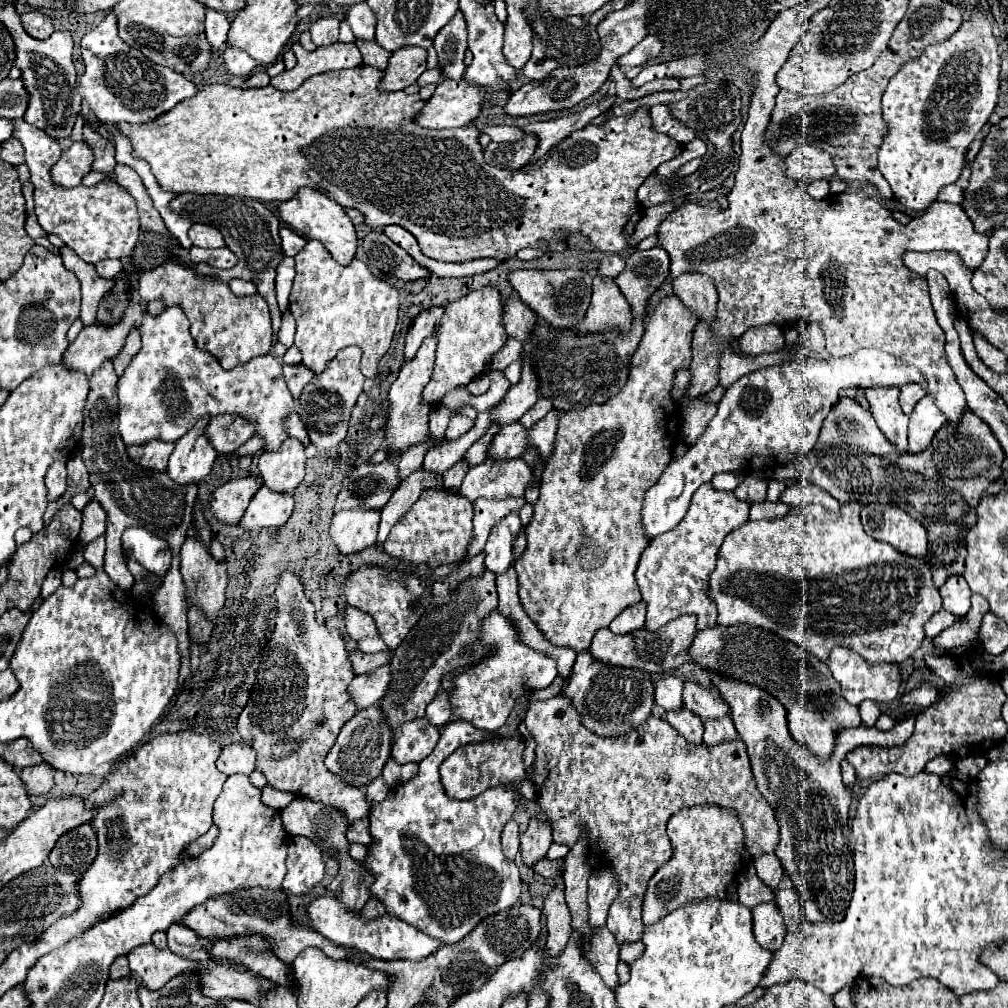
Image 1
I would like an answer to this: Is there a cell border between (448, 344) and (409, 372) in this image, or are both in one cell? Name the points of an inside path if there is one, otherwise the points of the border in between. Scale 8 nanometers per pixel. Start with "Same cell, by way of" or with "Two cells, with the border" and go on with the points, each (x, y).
Two cells, with the border (432, 407), (422, 405), (421, 398), (423, 390), (429, 383), (434, 370), (435, 352), (438, 346), (438, 332), (436, 331)

